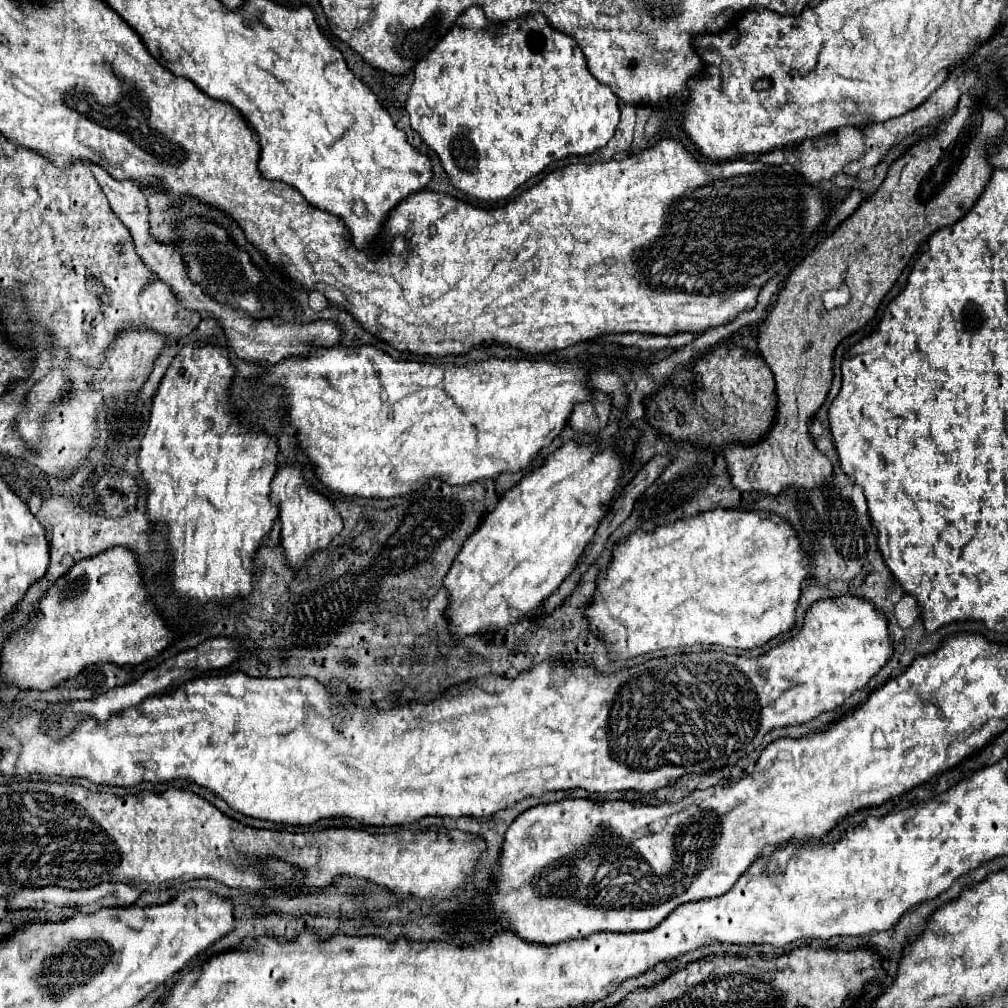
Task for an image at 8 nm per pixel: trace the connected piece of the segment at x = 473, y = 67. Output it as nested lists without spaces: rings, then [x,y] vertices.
[[[479,7],[465,9],[457,17],[457,23],[453,23],[447,35],[437,43],[437,47],[433,47],[433,51],[429,51],[429,55],[425,55],[425,59],[421,59],[421,63],[415,65],[415,81],[411,85],[405,109],[411,117],[411,129],[415,129],[421,135],[421,139],[439,155],[443,169],[451,177],[451,185],[481,201],[497,201],[511,195],[519,185],[523,185],[533,175],[541,173],[553,161],[565,159],[569,155],[589,155],[597,151],[613,137],[615,127],[619,123],[617,95],[589,73],[585,55],[573,37],[553,29],[547,23],[545,15],[539,15],[539,13],[527,15],[525,19],[511,19],[509,23],[493,23],[485,17],[485,13]]]

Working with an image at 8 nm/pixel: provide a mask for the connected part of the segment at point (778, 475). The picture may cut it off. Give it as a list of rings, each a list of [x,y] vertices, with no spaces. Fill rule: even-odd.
[[[963,95],[961,101],[959,101],[957,111],[955,111],[953,117],[945,123],[945,127],[939,129],[935,135],[923,139],[921,143],[913,145],[901,159],[897,159],[897,161],[889,167],[887,179],[885,179],[883,185],[877,189],[877,193],[875,193],[867,203],[863,203],[849,219],[845,219],[845,221],[837,227],[837,231],[833,231],[825,241],[821,241],[821,243],[819,243],[805,259],[801,259],[799,265],[791,271],[791,275],[789,275],[787,281],[785,281],[785,289],[779,291],[779,295],[777,295],[777,301],[775,301],[773,309],[767,313],[767,317],[763,319],[763,323],[759,323],[759,339],[757,339],[757,347],[759,347],[763,359],[767,361],[767,365],[771,367],[771,371],[773,371],[773,375],[775,375],[775,383],[777,383],[777,385],[775,385],[775,393],[777,393],[777,413],[775,413],[775,421],[773,421],[773,425],[771,425],[771,431],[769,431],[763,439],[759,439],[757,443],[747,443],[747,445],[743,445],[743,443],[737,443],[737,445],[731,443],[731,445],[727,445],[725,451],[723,451],[723,453],[725,453],[725,459],[727,459],[727,467],[729,467],[729,471],[731,471],[733,485],[735,485],[739,491],[763,491],[763,493],[769,493],[769,495],[777,495],[777,493],[781,493],[785,487],[791,487],[791,485],[793,485],[793,487],[803,487],[803,489],[813,489],[813,487],[819,487],[819,485],[823,485],[825,481],[831,479],[831,473],[833,473],[831,461],[813,445],[813,439],[811,439],[811,435],[809,435],[809,423],[811,423],[811,417],[813,417],[813,415],[817,413],[817,409],[821,407],[821,403],[825,401],[827,391],[829,391],[829,387],[831,387],[831,379],[833,379],[833,351],[835,351],[835,347],[837,347],[837,343],[839,343],[841,339],[845,339],[845,337],[851,335],[853,331],[857,331],[857,329],[861,329],[863,325],[867,325],[867,321],[875,315],[875,311],[877,311],[881,299],[883,299],[885,293],[891,289],[891,285],[895,283],[895,279],[901,275],[903,267],[905,267],[905,265],[911,261],[911,257],[917,253],[917,249],[921,247],[921,243],[923,243],[929,235],[933,235],[935,231],[957,223],[957,219],[961,219],[961,217],[965,215],[965,211],[969,211],[969,209],[973,207],[973,203],[975,203],[977,197],[981,195],[981,189],[987,185],[987,181],[989,181],[989,177],[991,177],[991,171],[993,171],[993,165],[987,161],[987,139],[1001,137],[1001,135],[1003,135],[1003,129],[1005,129],[1005,119],[1003,119],[1003,115],[1001,115],[999,111],[983,109],[981,105],[977,105],[977,101],[975,101],[973,97]],[[843,285],[849,287],[849,293],[851,293],[849,303],[843,305],[843,307],[835,307],[835,309],[831,309],[831,311],[825,311],[825,309],[823,309],[823,301],[821,301],[823,291],[827,291],[827,289],[839,289],[839,287],[843,287]]]

